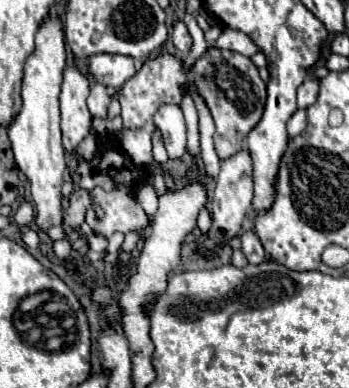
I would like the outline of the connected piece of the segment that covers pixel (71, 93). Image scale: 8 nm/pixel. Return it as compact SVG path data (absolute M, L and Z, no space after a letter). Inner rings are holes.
M67 67L59 101L61 101L63 147L69 153L73 153L91 131L91 113L85 103L87 97L89 97L89 79L77 67Z

